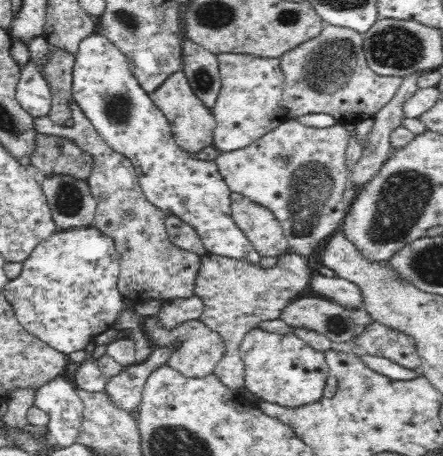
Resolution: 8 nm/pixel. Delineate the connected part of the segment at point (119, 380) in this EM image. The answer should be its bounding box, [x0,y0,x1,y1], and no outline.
[106,344,176,412]

